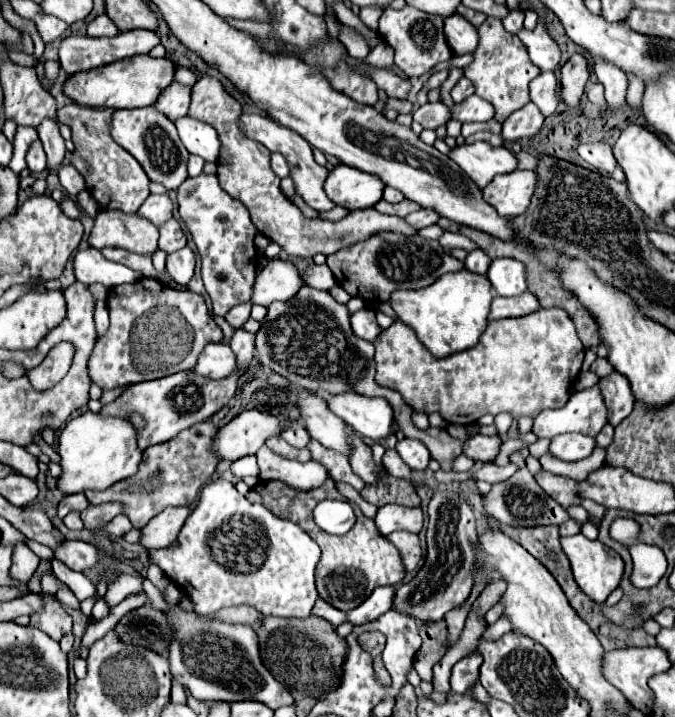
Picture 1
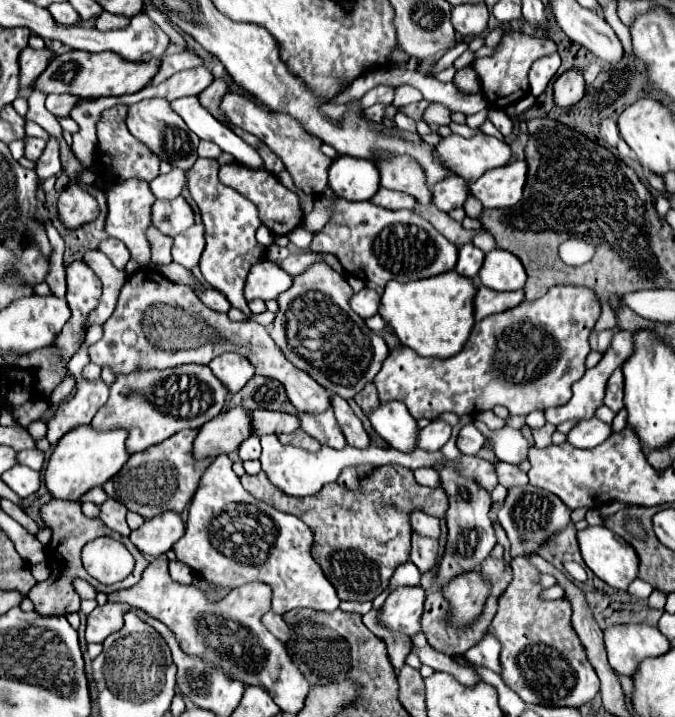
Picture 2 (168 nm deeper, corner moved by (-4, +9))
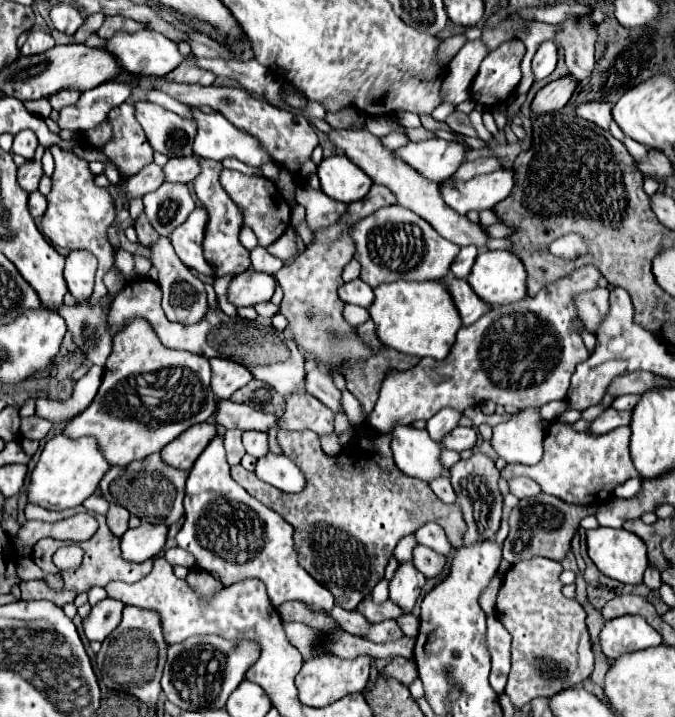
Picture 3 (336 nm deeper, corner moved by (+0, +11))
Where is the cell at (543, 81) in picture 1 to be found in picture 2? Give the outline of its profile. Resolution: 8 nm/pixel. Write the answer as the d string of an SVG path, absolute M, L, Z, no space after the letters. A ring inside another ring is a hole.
M551 53L551 55L545 55L543 59L539 59L531 67L531 71L529 71L529 85L531 85L531 93L535 97L539 97L545 91L547 83L553 79L553 75L559 69L559 65L561 65L559 53Z

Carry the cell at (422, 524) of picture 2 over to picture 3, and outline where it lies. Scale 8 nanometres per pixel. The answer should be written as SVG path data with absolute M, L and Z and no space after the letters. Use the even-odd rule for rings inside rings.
M425 523L417 533L415 533L415 539L419 545L425 545L425 547L431 547L443 555L449 553L451 549L451 543L443 531L443 527L439 527L437 523Z

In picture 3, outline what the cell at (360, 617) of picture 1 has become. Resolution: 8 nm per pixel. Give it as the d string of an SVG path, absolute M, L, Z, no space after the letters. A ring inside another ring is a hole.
M405 537L405 541L403 543L399 543L397 547L395 547L395 559L401 563L409 563L411 561L411 549L413 549L413 545L415 545L417 541L415 541L415 537Z

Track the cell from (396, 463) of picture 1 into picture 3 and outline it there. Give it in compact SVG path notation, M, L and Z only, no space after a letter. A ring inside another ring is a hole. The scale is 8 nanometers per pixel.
M443 473L439 477L435 477L433 481L429 481L429 487L433 489L433 493L445 501L445 503L455 503L455 491L451 489L451 483L449 483L449 475Z

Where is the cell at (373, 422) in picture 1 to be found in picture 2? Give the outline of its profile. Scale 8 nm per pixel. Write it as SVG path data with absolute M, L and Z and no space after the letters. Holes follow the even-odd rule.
M399 401L379 405L373 413L367 413L371 427L389 443L389 447L411 453L417 443L417 421L411 417L407 407Z

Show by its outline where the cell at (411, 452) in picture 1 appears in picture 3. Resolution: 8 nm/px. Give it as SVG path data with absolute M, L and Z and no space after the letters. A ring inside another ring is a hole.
M441 409L427 421L427 431L435 443L441 443L443 437L457 427L461 413L455 409Z

